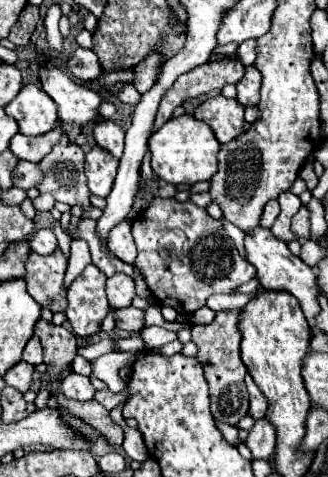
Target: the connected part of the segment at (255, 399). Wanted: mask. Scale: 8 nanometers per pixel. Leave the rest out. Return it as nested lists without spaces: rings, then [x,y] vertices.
[[[250,374],[246,375],[246,387],[248,387],[248,393],[250,393],[250,415],[254,419],[264,417],[268,401],[266,401],[264,393],[258,389],[258,385],[256,385]]]

